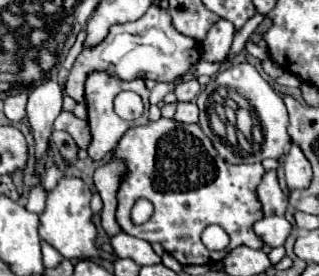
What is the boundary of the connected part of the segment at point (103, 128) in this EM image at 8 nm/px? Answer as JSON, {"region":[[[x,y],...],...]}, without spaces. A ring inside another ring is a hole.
{"region":[[[107,69],[105,71],[93,71],[89,77],[87,77],[87,83],[85,83],[85,103],[87,103],[87,113],[89,113],[89,127],[91,127],[91,145],[89,145],[89,157],[99,161],[103,159],[105,153],[109,153],[111,149],[115,149],[115,145],[119,143],[119,139],[123,137],[123,133],[131,127],[137,127],[137,125],[147,125],[149,119],[147,119],[147,111],[149,111],[149,89],[145,87],[145,81],[143,79],[133,79],[133,81],[123,81],[115,75],[111,75]],[[123,89],[129,89],[129,91],[135,91],[137,95],[141,95],[143,99],[143,105],[145,105],[145,113],[137,119],[137,121],[123,121],[121,117],[117,117],[117,113],[113,111],[113,97],[123,91]]]}

